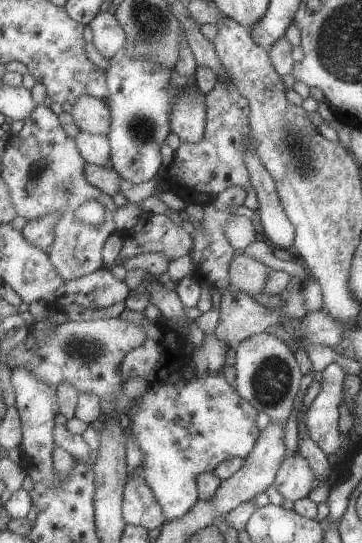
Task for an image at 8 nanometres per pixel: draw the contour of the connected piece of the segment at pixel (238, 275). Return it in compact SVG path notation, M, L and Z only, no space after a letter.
M239 253L232 263L232 284L239 290L266 293L266 285L270 281L271 267L249 254Z

